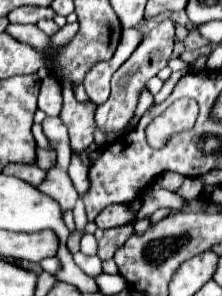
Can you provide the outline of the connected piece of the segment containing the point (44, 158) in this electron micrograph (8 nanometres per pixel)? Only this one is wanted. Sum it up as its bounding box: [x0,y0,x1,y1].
[37,148,55,170]

